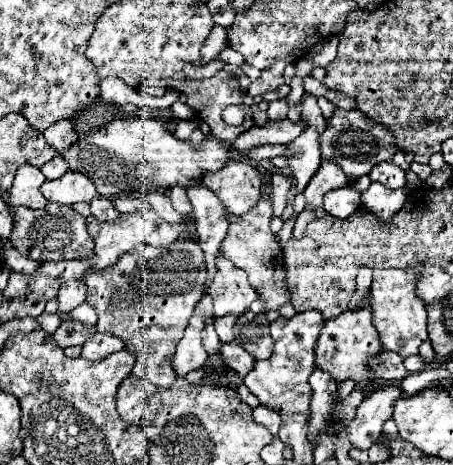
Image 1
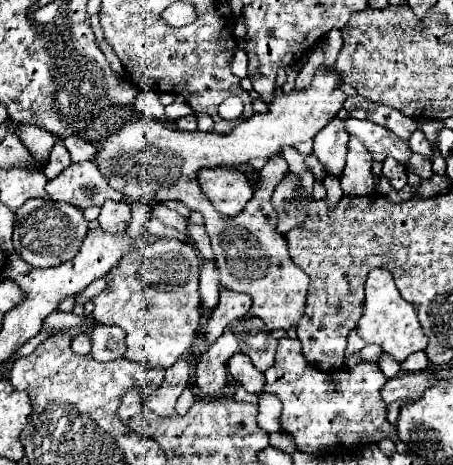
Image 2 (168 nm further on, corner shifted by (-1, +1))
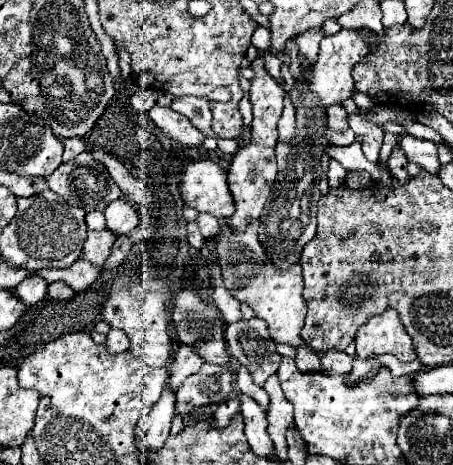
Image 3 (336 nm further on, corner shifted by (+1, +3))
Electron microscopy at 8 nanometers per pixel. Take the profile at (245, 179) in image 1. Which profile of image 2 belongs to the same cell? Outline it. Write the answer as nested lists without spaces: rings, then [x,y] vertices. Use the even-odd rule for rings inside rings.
[[[202,168],[198,184],[212,206],[226,216],[236,216],[252,200],[252,186],[238,168]]]

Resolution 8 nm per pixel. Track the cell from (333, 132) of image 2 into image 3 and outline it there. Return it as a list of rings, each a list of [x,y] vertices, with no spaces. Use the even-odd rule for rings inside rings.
[[[332,106],[332,110],[328,110],[328,128],[336,132],[344,132],[348,128],[346,112],[342,106]]]

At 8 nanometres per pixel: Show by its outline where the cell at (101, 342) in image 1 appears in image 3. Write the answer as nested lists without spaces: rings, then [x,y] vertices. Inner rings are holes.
[[[110,328],[110,332],[106,334],[106,346],[108,346],[110,354],[118,354],[118,352],[130,350],[130,340],[122,330]]]

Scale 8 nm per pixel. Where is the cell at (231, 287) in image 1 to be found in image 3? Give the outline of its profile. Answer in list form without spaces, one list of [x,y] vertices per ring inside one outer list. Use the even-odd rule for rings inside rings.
[[[180,346],[176,350],[172,366],[170,366],[168,386],[172,386],[172,392],[176,392],[180,388],[180,382],[184,382],[184,378],[188,378],[188,374],[196,374],[196,370],[200,370],[202,364],[204,364],[204,358],[196,350],[196,346]]]

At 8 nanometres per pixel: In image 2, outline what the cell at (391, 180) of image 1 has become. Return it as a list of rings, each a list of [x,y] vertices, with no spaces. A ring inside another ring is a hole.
[[[384,160],[382,176],[386,176],[396,190],[402,190],[406,186],[406,166],[402,166],[398,160]]]

